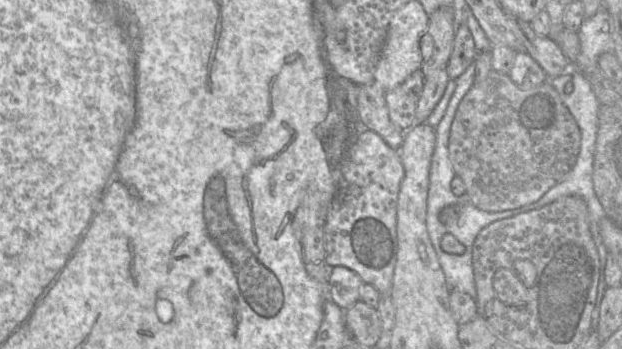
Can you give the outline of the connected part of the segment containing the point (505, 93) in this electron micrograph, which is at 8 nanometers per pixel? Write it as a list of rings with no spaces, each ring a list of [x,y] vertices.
[[[491,69],[486,79],[474,83],[459,103],[450,130],[448,151],[454,172],[463,181],[471,203],[482,211],[500,212],[534,203],[560,183],[575,165],[580,146],[579,127],[548,80],[523,90],[508,74]]]

